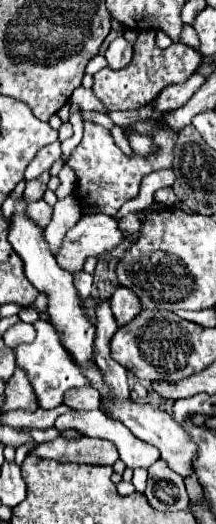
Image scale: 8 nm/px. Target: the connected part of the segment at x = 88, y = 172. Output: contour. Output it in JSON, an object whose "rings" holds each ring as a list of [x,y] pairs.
{"rings":[[[147,119],[147,121],[137,121],[131,125],[137,133],[147,135],[153,141],[155,151],[149,153],[149,157],[143,155],[125,155],[117,145],[109,131],[101,125],[95,125],[91,121],[85,121],[85,133],[83,141],[77,145],[77,149],[71,153],[67,159],[67,165],[75,171],[77,183],[75,183],[75,197],[81,203],[83,209],[93,209],[97,213],[107,213],[115,215],[121,205],[133,197],[139,195],[141,181],[145,175],[161,169],[171,169],[173,167],[173,147],[177,143],[179,133],[165,127],[161,119]]]}

